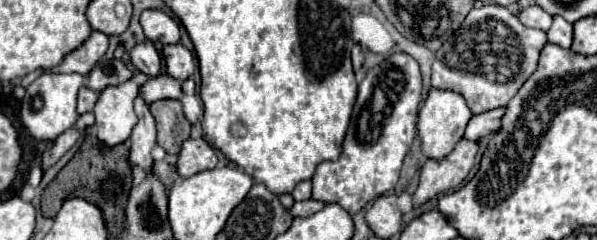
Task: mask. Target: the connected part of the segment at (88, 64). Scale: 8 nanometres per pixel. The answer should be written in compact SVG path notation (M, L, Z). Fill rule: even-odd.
M93 32L77 50L73 50L71 54L67 54L61 64L57 64L55 68L51 70L37 70L37 72L31 72L29 76L25 76L21 80L23 86L31 84L39 74L43 72L55 72L55 74L67 74L67 72L77 72L77 74L89 74L91 68L101 60L101 56L105 54L109 46L109 36L103 34L103 32Z

